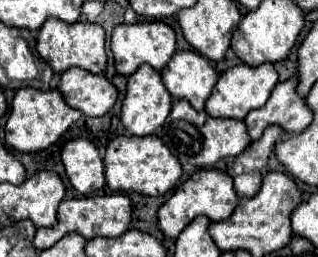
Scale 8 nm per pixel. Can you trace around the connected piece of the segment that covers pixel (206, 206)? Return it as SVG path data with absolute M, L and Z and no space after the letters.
M198 170L184 184L180 184L174 194L158 208L158 230L166 238L176 238L186 224L190 224L196 216L206 216L210 222L226 220L238 204L238 196L234 192L232 178L220 170Z

